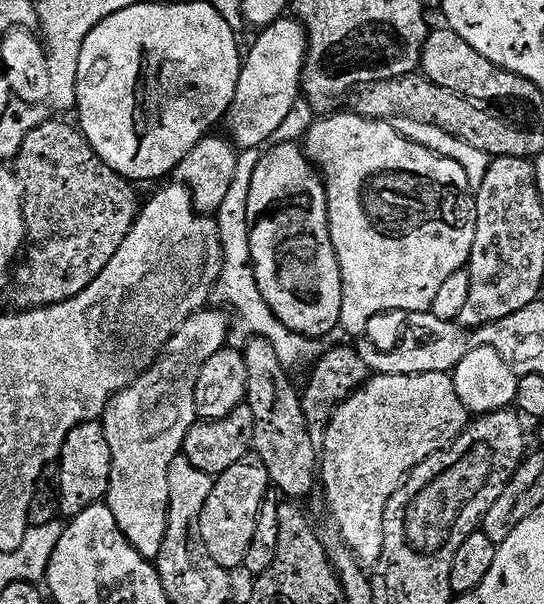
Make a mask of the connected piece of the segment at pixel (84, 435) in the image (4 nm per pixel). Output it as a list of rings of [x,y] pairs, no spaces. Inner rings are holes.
[[[91,420],[70,430],[60,451],[59,468],[61,517],[71,518],[82,514],[82,510],[101,503],[107,497],[112,477],[112,455],[110,442],[106,442],[106,430],[100,420]]]

